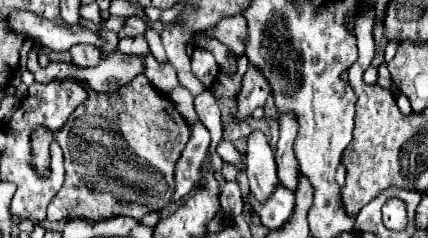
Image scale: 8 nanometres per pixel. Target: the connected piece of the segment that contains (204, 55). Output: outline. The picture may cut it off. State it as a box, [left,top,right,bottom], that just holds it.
[191,48,219,88]

